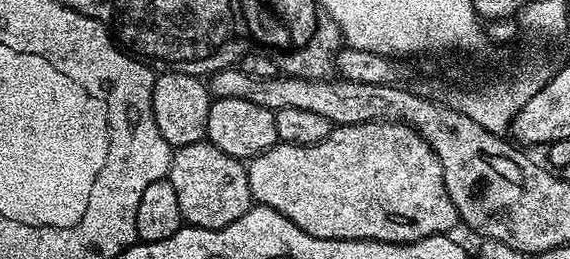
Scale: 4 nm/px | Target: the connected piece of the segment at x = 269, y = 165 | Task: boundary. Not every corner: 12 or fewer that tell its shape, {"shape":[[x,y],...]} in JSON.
{"shape":[[405,123],[333,126],[247,160],[319,239],[417,243],[458,216]]}

